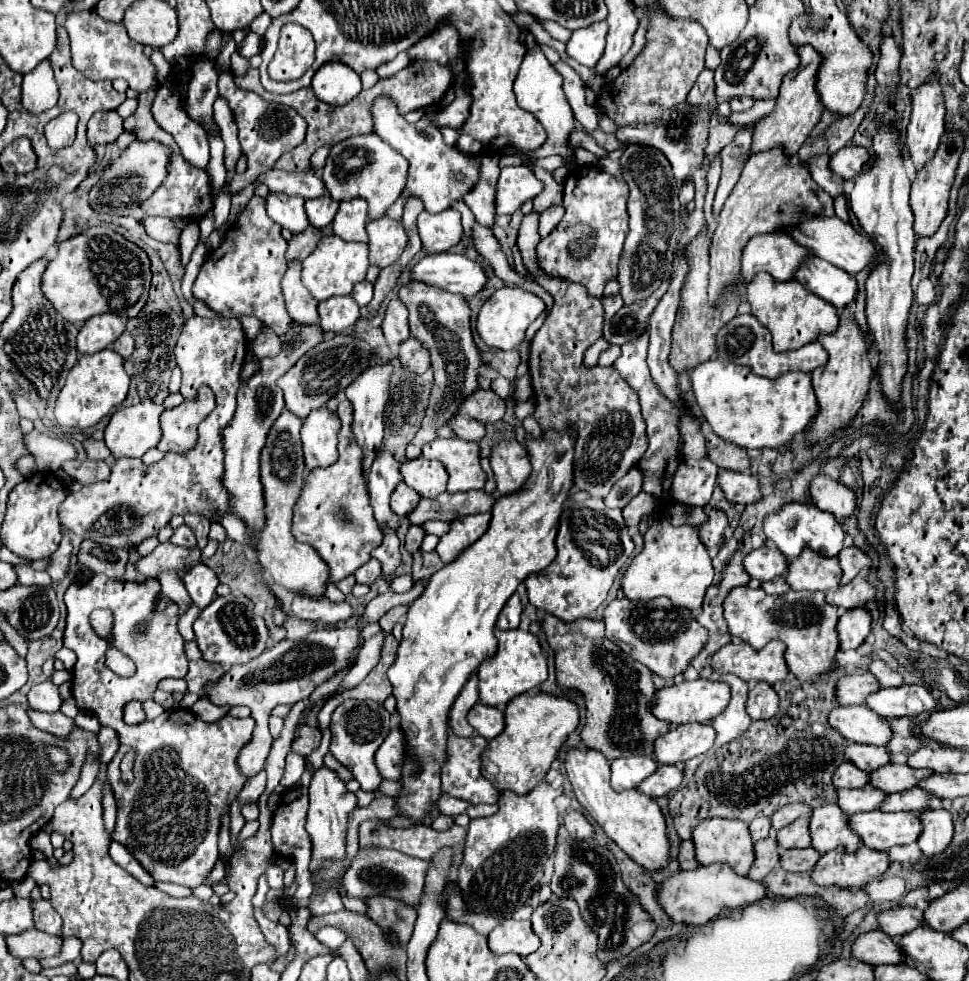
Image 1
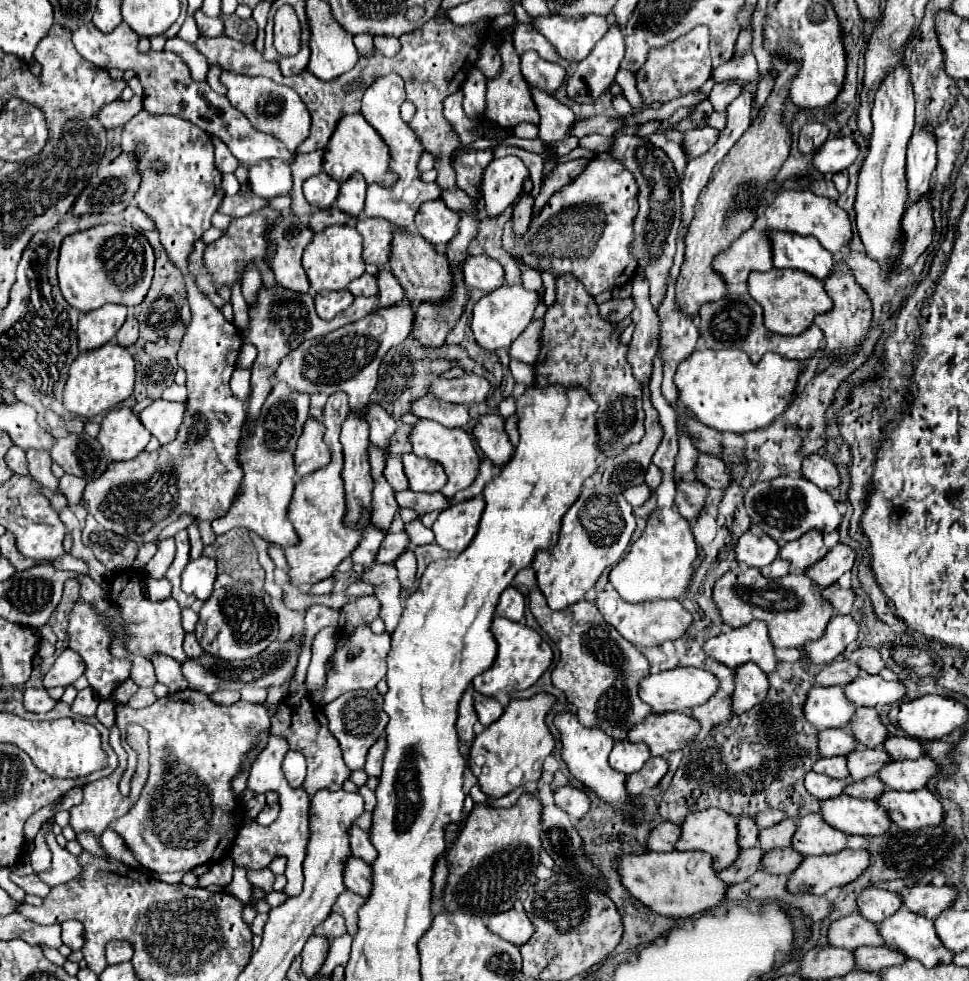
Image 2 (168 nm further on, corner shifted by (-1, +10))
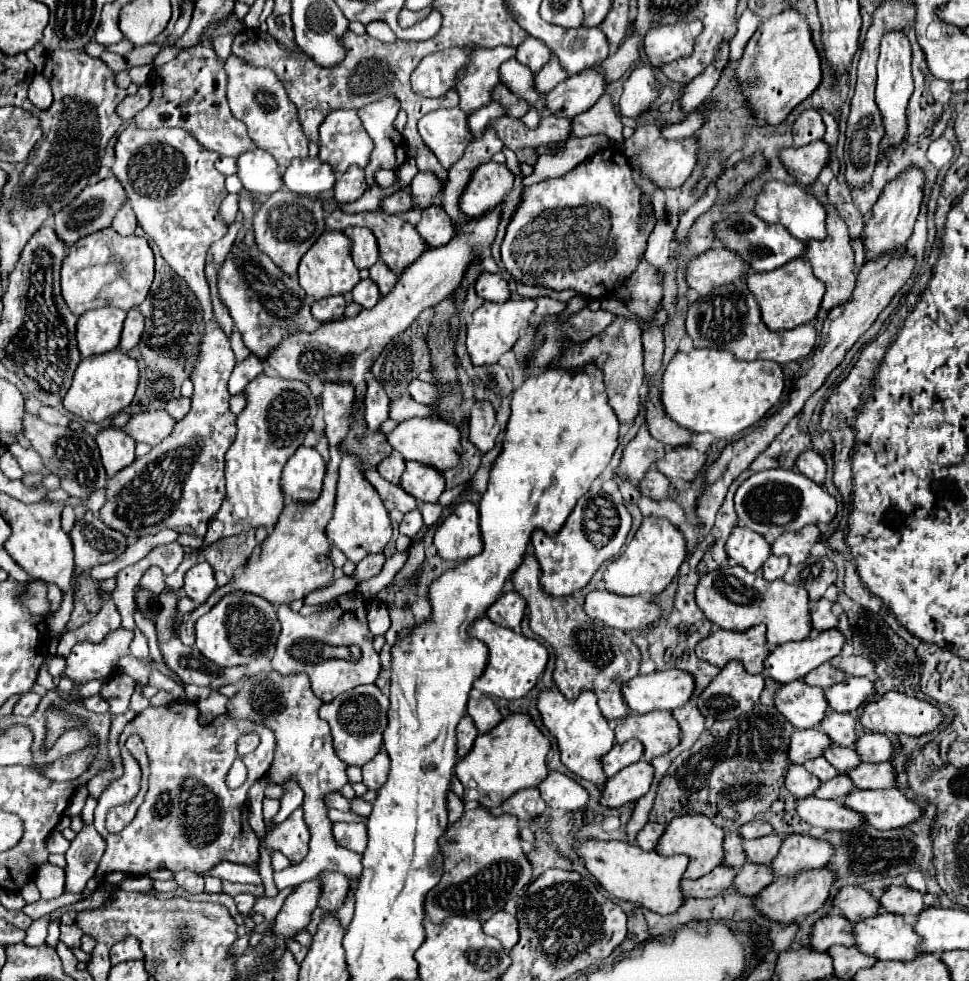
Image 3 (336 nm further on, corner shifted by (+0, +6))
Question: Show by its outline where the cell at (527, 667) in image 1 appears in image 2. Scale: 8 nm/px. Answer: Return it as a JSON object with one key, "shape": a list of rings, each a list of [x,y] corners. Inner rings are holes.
{"shape":[[[493,617],[491,633],[493,633],[497,647],[499,647],[497,659],[489,671],[485,671],[483,675],[473,679],[475,691],[489,695],[489,697],[495,697],[499,691],[501,693],[523,691],[523,689],[529,689],[533,683],[537,683],[537,679],[549,669],[551,659],[553,659],[553,651],[551,651],[549,643],[545,643],[543,637],[539,633],[535,633],[533,629],[519,625],[519,623],[511,623],[501,617]]]}

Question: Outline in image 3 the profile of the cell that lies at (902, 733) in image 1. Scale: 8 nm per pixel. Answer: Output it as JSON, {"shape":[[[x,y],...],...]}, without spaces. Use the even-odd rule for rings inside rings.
{"shape":[[[828,711],[826,719],[822,721],[822,731],[832,739],[832,743],[840,747],[854,747],[854,741],[858,741],[856,723],[858,717],[852,713]]]}

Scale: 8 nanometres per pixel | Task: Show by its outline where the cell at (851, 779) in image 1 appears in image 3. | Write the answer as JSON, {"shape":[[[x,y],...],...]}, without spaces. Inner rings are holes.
{"shape":[[[818,757],[814,761],[806,761],[804,765],[812,775],[816,775],[820,781],[830,781],[830,777],[836,777],[838,771],[824,759],[824,757]]]}

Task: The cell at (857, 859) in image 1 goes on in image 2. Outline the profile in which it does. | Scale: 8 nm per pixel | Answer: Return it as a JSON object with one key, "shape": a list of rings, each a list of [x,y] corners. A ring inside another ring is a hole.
{"shape":[[[843,849],[833,855],[805,857],[801,865],[789,875],[787,891],[809,891],[825,895],[833,887],[843,887],[855,881],[869,865],[865,849]]]}

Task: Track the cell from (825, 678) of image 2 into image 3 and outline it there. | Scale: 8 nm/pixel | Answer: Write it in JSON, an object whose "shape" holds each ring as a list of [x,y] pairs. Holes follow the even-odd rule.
{"shape":[[[824,663],[820,667],[816,667],[814,671],[810,671],[806,677],[804,677],[804,683],[812,685],[812,687],[820,687],[820,689],[830,689],[830,685],[836,685],[838,681],[844,681],[846,675],[832,667],[830,663]]]}

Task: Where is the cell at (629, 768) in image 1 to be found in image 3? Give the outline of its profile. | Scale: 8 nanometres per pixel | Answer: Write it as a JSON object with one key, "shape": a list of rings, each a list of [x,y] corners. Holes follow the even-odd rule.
{"shape":[[[630,739],[626,743],[616,743],[608,753],[606,757],[602,759],[602,765],[604,765],[604,773],[608,777],[614,777],[618,771],[622,771],[624,767],[640,761],[644,755],[644,745],[636,739]]]}

